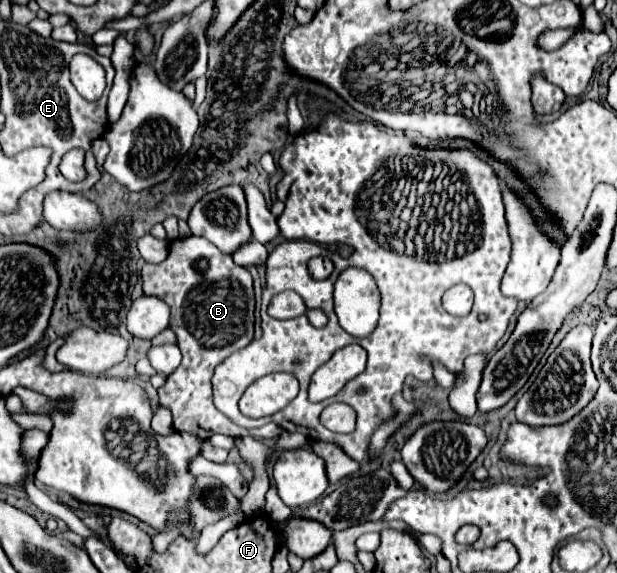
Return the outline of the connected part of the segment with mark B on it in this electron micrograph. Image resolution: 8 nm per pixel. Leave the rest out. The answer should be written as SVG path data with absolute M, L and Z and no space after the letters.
M181 237L171 241L169 245L169 255L163 263L149 265L145 263L141 269L141 279L143 279L143 293L147 295L157 295L161 297L169 307L171 307L171 331L177 335L177 345L183 353L183 361L179 369L175 369L163 387L159 387L159 403L169 407L173 413L173 427L175 431L187 431L193 433L201 439L209 439L215 433L223 433L229 437L245 437L251 435L255 439L275 439L281 435L281 427L275 423L267 423L259 429L243 429L231 419L227 419L215 405L211 397L211 375L213 369L229 357L233 351L245 347L253 339L253 311L255 311L255 295L253 295L253 279L251 273L245 267L239 267L231 255L223 255L213 243L209 243L203 237Z

